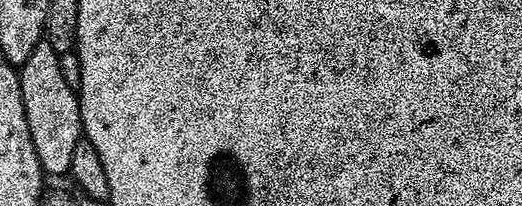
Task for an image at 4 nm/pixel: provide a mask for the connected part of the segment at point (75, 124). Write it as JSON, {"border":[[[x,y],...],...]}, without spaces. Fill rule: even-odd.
{"border":[[[44,39],[27,55],[27,59],[19,66],[21,90],[23,91],[23,107],[27,115],[27,127],[31,131],[31,143],[35,143],[35,155],[39,155],[42,174],[53,177],[65,177],[71,167],[71,154],[75,152],[75,143],[83,139],[81,127],[81,102],[78,94],[71,87],[67,87],[67,79],[63,79],[61,70],[61,54],[51,47],[51,43]]]}

